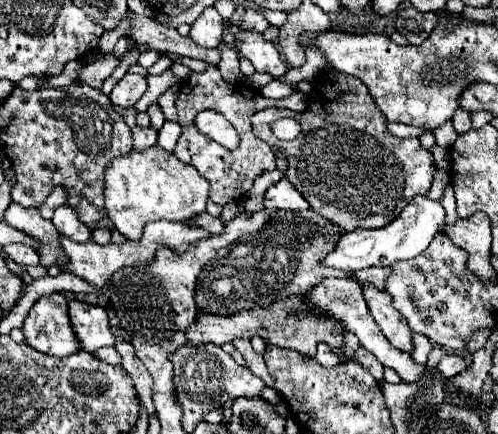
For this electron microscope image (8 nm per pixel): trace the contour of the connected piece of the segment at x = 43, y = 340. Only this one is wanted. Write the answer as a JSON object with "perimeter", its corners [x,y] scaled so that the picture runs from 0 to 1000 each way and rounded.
{"perimeter":[[[124,675],[80,684],[48,735],[44,763],[56,795],[92,818],[133,823],[165,809],[137,730],[137,694]]]}

